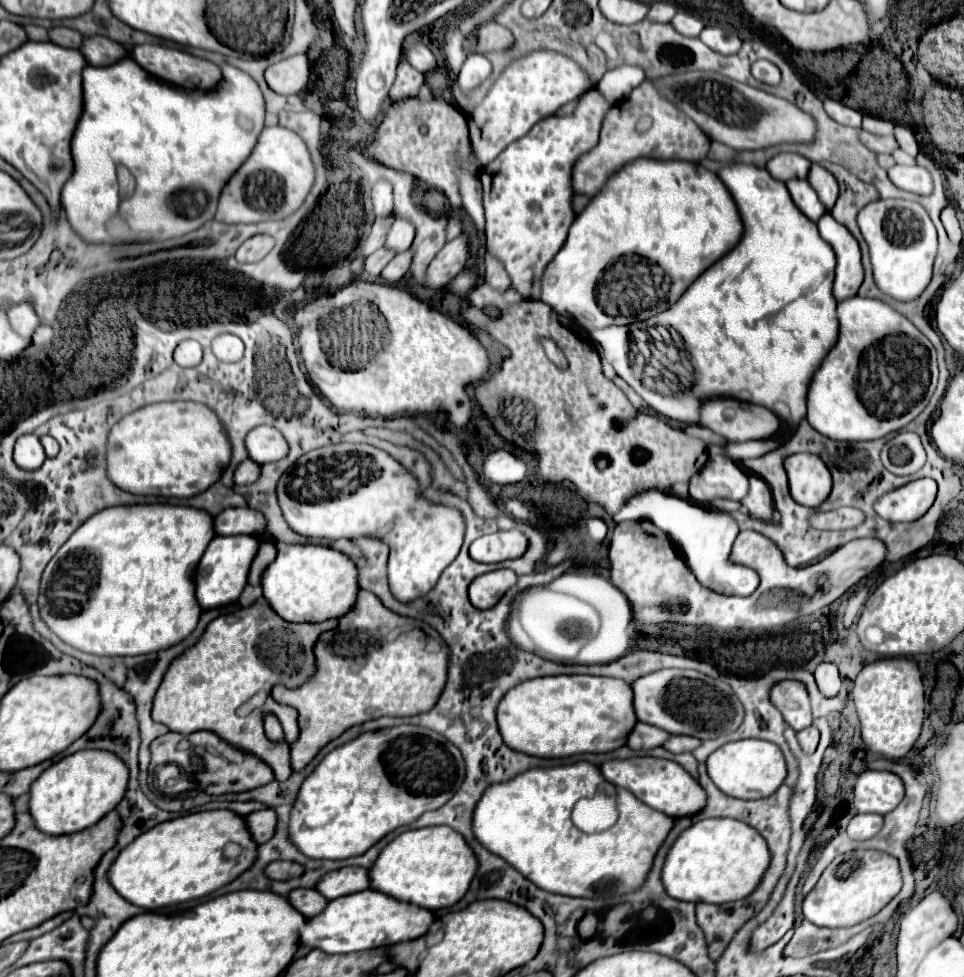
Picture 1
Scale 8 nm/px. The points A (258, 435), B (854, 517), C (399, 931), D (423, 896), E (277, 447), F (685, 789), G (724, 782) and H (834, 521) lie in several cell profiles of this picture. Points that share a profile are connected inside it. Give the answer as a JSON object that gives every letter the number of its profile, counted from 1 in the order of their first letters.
{"A":1,"B":2,"C":3,"D":4,"E":1,"F":5,"G":6,"H":2}

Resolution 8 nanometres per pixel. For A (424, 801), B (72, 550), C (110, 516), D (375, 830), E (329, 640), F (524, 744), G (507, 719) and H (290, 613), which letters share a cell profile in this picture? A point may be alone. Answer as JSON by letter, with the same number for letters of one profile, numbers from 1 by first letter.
{"A":1,"B":2,"C":2,"D":1,"E":3,"F":4,"G":4,"H":5}

